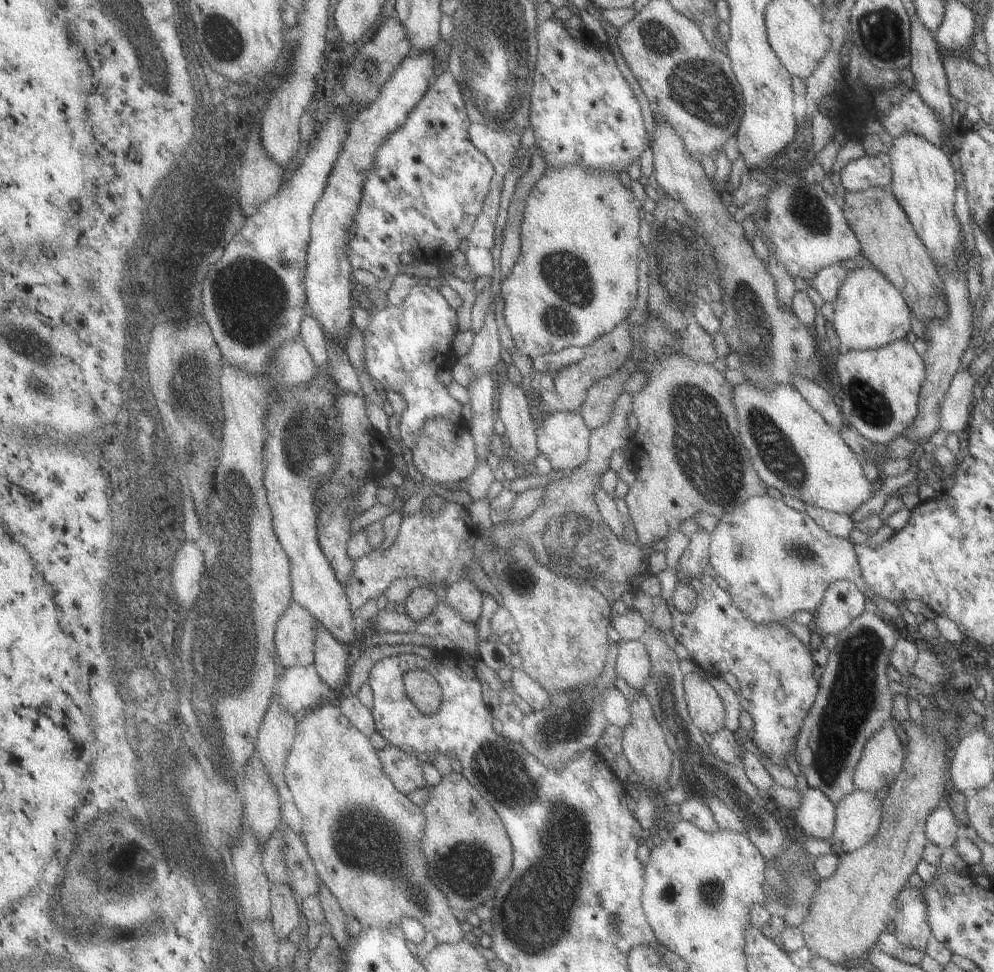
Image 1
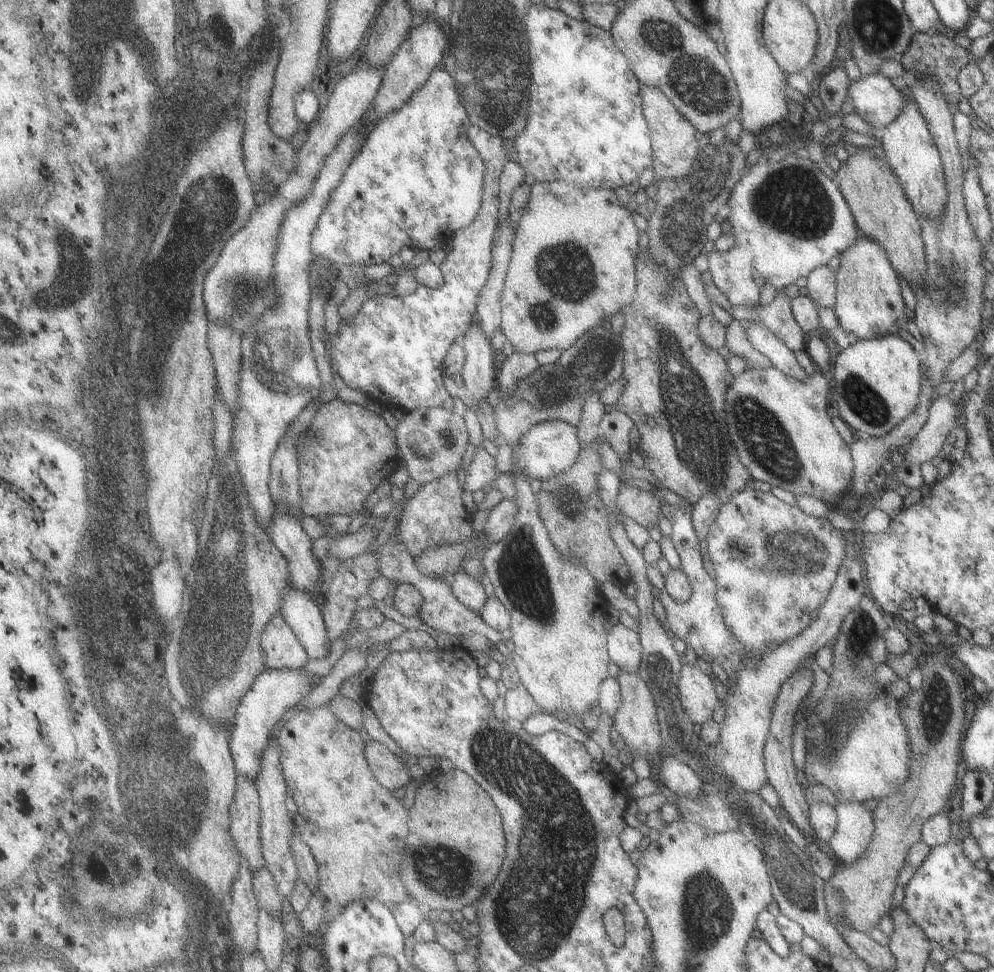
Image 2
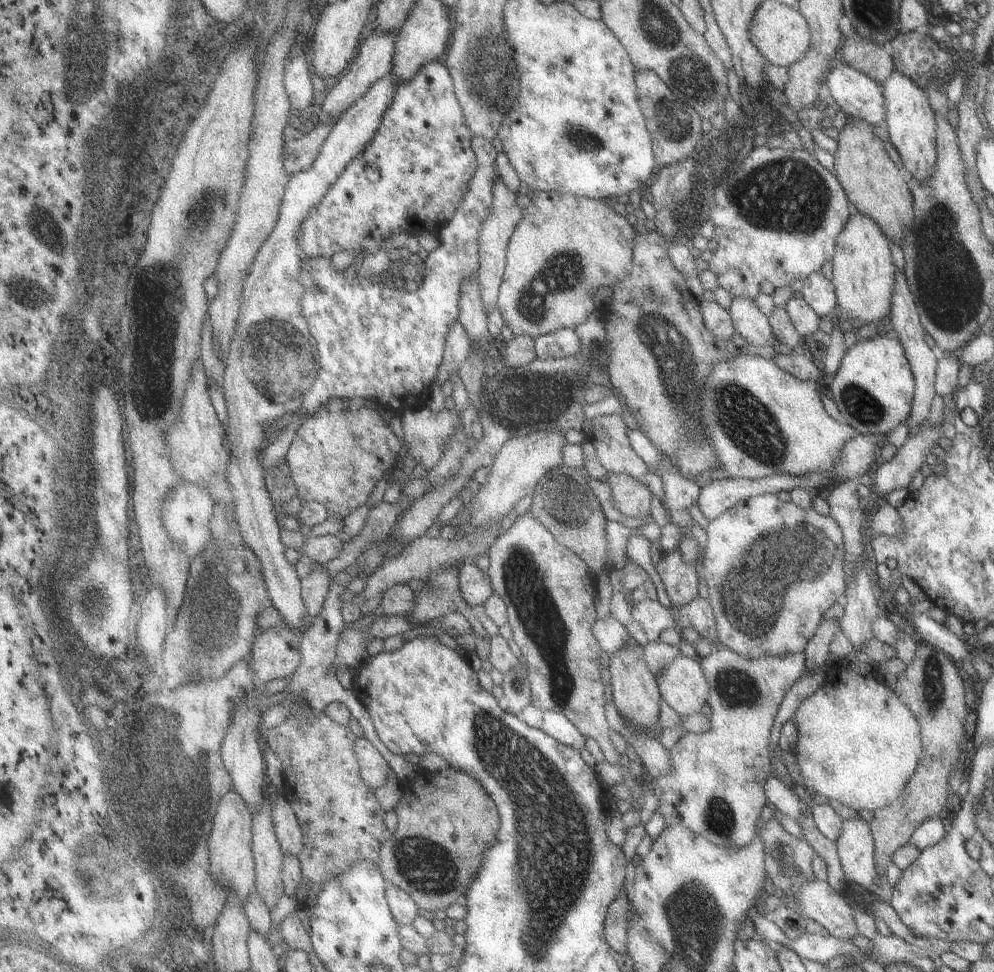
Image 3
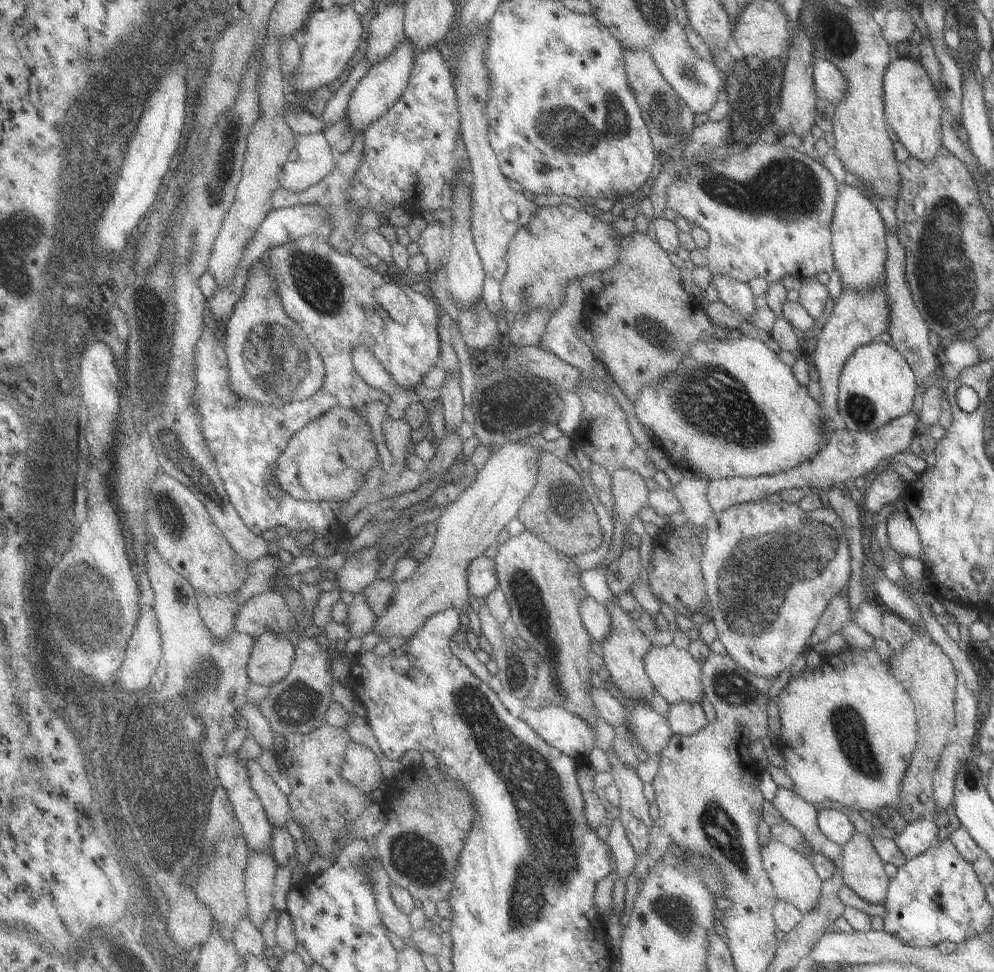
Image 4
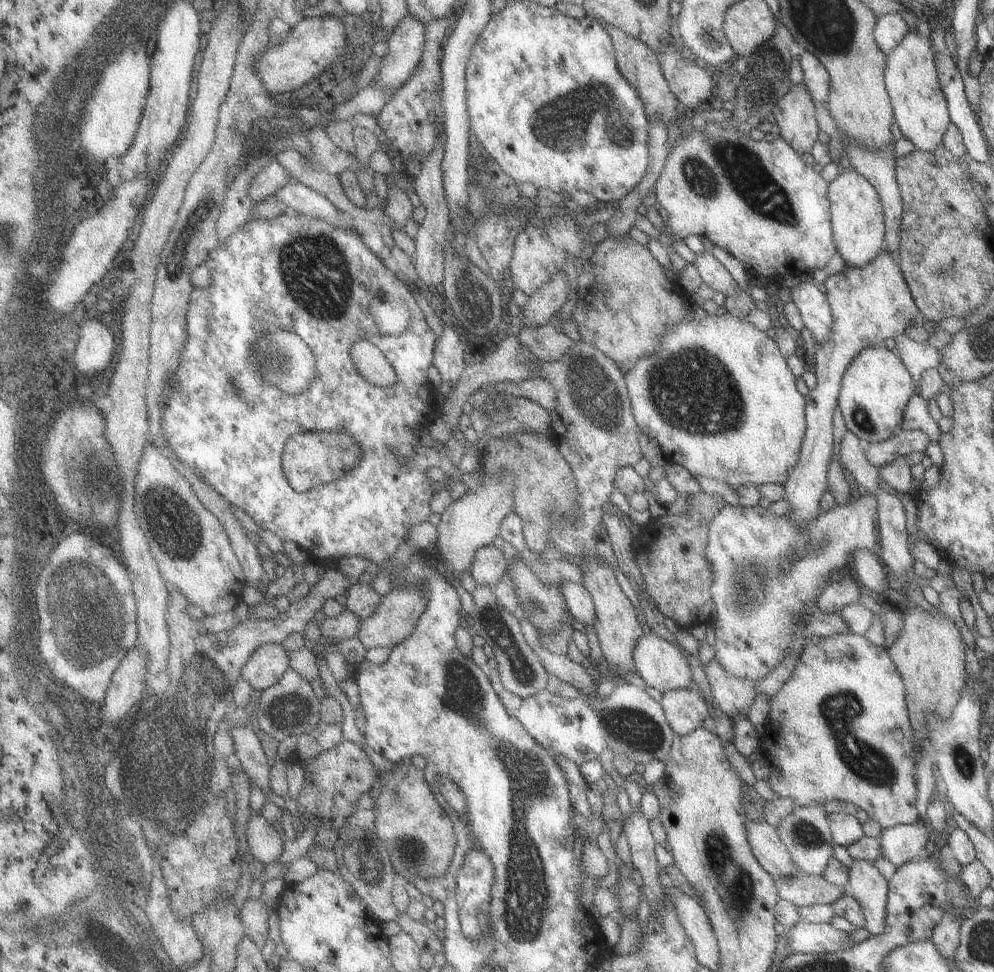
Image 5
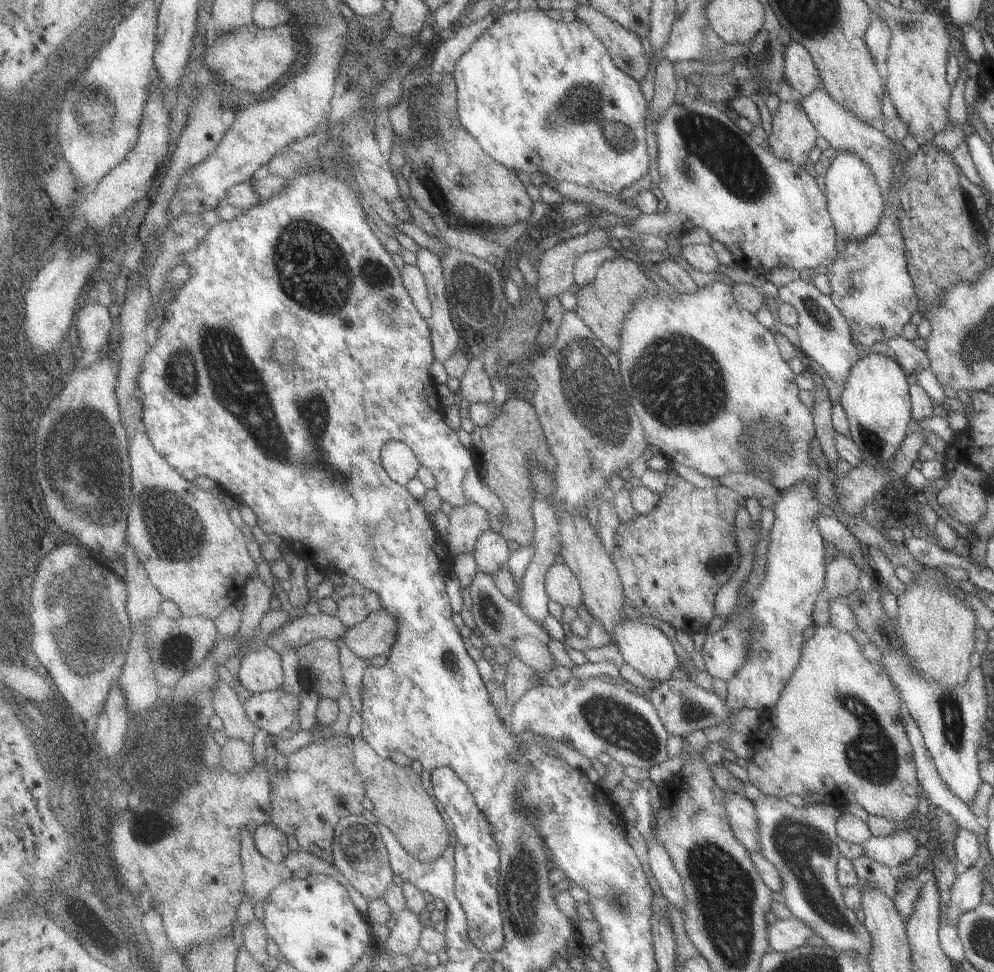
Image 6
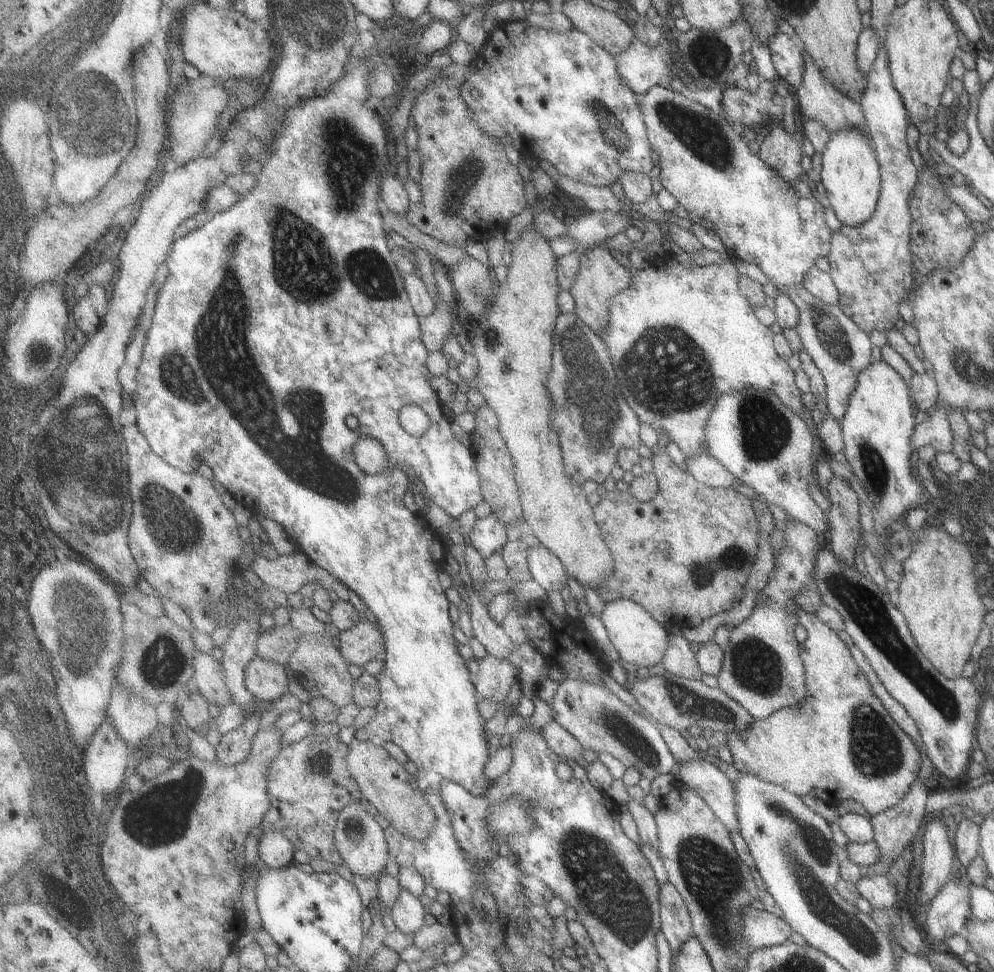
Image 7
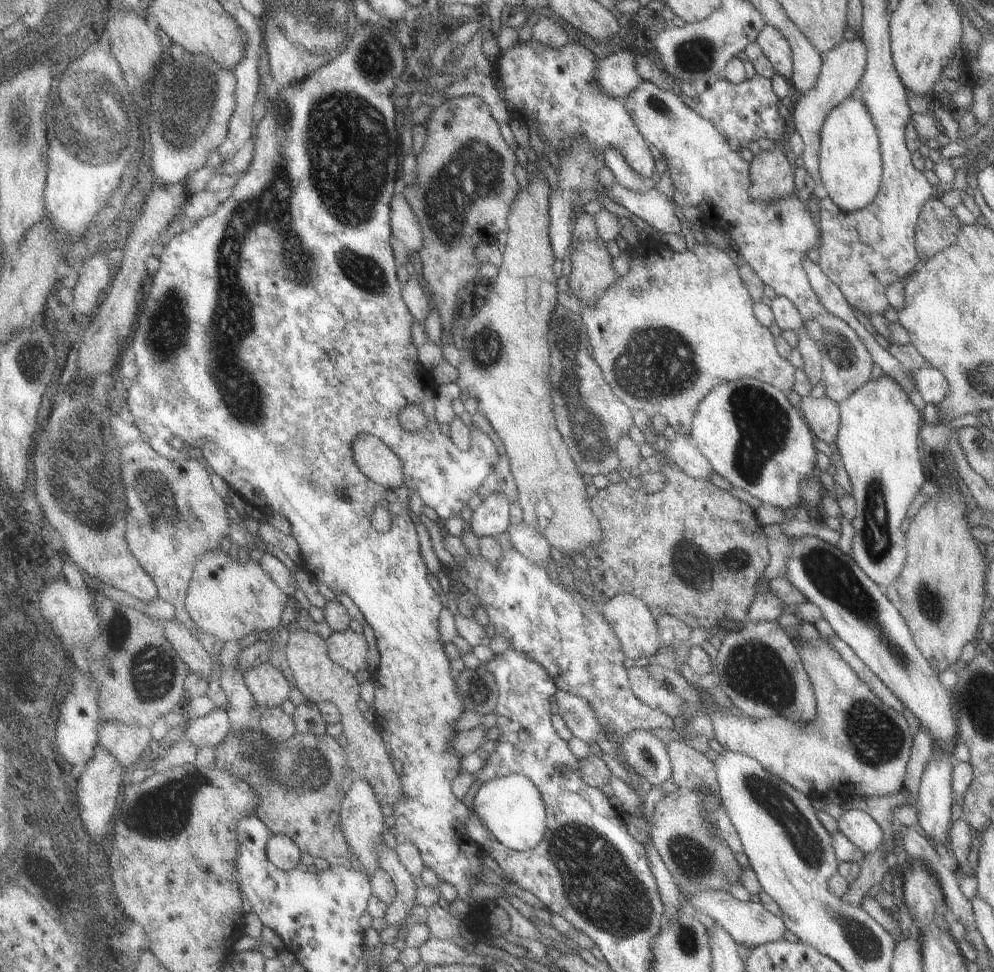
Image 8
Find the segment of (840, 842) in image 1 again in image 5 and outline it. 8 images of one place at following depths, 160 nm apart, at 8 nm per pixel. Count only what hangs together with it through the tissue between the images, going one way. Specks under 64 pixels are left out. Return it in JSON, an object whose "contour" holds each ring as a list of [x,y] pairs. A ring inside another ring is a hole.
{"contour":[[[855,859],[846,867],[847,876],[844,884],[844,892],[852,896],[860,906],[862,917],[864,918],[863,928],[867,929],[870,935],[879,934],[884,927],[886,894],[888,889],[888,881],[881,876],[881,873],[875,868],[873,861],[863,859]]]}

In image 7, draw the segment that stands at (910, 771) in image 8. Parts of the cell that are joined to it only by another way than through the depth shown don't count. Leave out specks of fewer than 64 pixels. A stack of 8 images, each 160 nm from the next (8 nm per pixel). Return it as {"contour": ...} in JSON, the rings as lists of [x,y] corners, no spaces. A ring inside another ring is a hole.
{"contour":[[[916,777],[911,783],[909,790],[897,804],[869,817],[872,826],[872,840],[877,845],[880,855],[872,865],[863,868],[863,874],[886,874],[889,864],[897,858],[907,844],[911,843],[911,838],[915,836],[915,832],[919,830],[923,818],[927,815],[924,806],[931,785],[932,784],[923,784],[918,777]]]}

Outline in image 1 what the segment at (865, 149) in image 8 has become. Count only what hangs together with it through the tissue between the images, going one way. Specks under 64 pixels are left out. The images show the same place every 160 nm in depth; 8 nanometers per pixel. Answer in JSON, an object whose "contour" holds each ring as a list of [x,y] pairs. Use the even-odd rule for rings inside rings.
{"contour":[[[871,265],[849,270],[832,303],[830,322],[839,339],[840,352],[876,349],[903,339],[911,324],[910,310],[900,292]]]}

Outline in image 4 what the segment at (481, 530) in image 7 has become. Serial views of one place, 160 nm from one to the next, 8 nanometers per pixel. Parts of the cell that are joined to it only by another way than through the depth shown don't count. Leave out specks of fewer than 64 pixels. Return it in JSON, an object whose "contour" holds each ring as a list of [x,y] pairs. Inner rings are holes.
{"contour":[[[487,556],[477,557],[468,568],[468,583],[470,594],[478,600],[483,600],[499,587],[496,573],[496,562]]]}

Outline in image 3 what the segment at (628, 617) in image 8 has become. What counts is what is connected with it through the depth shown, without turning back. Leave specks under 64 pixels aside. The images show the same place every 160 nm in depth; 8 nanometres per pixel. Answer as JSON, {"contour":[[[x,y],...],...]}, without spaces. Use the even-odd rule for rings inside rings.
{"contour":[[[679,655],[664,667],[657,680],[664,701],[682,716],[701,712],[708,704],[710,684],[700,658]]]}

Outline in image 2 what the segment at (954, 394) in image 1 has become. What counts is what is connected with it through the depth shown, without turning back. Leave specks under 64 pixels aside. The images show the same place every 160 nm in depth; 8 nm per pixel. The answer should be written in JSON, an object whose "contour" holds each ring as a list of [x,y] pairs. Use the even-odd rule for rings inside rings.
{"contour":[[[945,394],[942,396],[936,396],[931,400],[931,404],[928,408],[928,415],[921,427],[921,430],[908,442],[903,450],[903,464],[898,468],[894,466],[894,472],[897,475],[899,484],[907,486],[907,488],[915,489],[920,488],[924,482],[919,473],[919,464],[921,462],[927,462],[931,458],[937,455],[943,443],[945,443],[945,437],[949,432],[960,424],[961,416],[959,414],[959,402],[954,403]]]}

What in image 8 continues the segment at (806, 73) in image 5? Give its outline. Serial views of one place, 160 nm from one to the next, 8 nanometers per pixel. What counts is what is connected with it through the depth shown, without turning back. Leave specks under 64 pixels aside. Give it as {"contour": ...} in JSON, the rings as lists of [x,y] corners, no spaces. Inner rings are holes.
{"contour":[[[766,25],[761,30],[755,44],[769,58],[776,73],[785,80],[789,79],[789,74],[791,74],[791,56],[785,36],[775,26]]]}

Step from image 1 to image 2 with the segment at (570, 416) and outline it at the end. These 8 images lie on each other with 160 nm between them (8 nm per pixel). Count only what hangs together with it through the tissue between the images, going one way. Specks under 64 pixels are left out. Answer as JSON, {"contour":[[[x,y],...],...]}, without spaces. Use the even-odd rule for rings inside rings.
{"contour":[[[557,419],[535,425],[512,448],[513,463],[509,472],[510,476],[515,480],[517,475],[525,473],[532,479],[544,482],[555,475],[561,474],[563,471],[569,470],[579,458],[584,444],[580,439],[578,425]]]}

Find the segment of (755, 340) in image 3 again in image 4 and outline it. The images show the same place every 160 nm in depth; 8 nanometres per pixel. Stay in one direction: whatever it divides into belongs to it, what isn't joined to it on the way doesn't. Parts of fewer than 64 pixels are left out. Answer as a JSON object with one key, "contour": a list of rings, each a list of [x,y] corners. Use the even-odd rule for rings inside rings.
{"contour":[[[726,274],[715,275],[712,285],[718,290],[720,300],[737,313],[741,322],[751,321],[756,311],[756,296],[751,286]]]}

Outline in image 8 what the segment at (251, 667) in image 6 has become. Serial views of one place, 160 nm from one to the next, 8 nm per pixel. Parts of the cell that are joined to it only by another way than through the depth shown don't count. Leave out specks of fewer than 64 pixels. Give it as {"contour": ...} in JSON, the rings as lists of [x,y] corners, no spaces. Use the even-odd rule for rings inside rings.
{"contour":[[[269,661],[247,671],[244,680],[257,702],[265,708],[281,706],[291,692],[288,678]]]}

